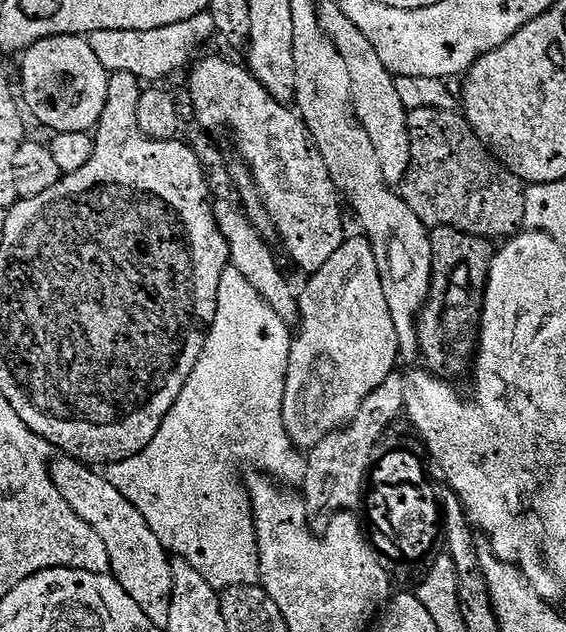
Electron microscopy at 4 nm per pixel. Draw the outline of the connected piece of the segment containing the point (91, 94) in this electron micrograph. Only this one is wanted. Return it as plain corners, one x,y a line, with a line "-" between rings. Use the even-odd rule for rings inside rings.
53,36
49,39
41,40
24,53
23,58
23,93
21,89
21,99
24,108
29,109
30,113
45,127
51,129
53,133
65,132
81,132
86,133
99,124
99,119
104,113
105,103
108,102
109,83
111,82
111,73
106,69
105,65
96,59
95,52
88,41
75,41
71,36

